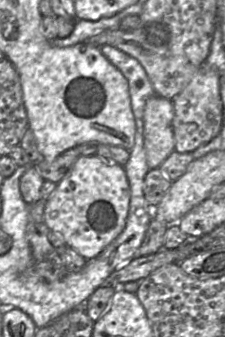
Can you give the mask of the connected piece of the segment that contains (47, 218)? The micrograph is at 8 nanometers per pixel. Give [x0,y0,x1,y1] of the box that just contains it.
[44,155,130,260]

